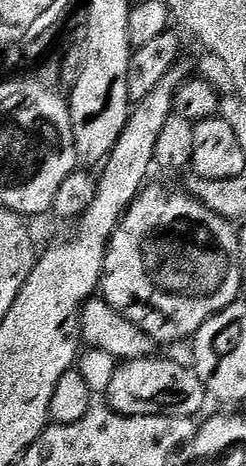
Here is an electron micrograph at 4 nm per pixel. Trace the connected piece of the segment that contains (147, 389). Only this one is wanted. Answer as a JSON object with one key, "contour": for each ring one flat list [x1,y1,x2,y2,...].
{"contour":[[146,358,144,360,127,360,118,363,115,378,111,378,111,386,107,393,108,407,121,416,191,416,196,417,197,411,207,401,207,393,199,378,188,367,176,364,173,360,157,360]]}

